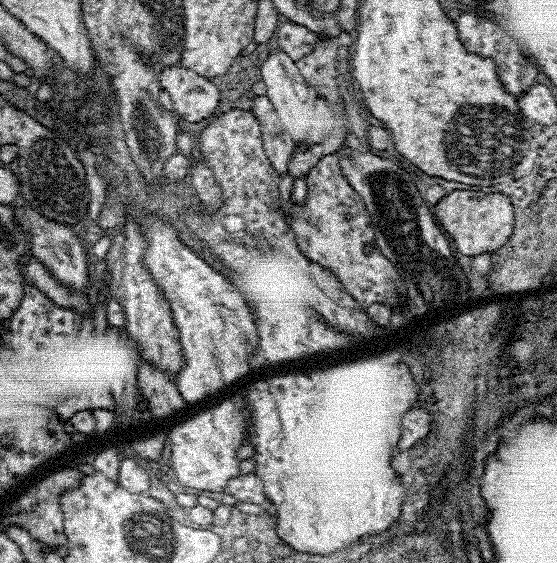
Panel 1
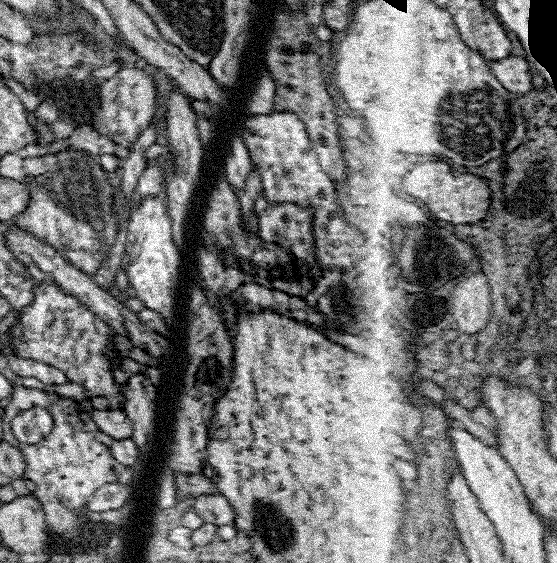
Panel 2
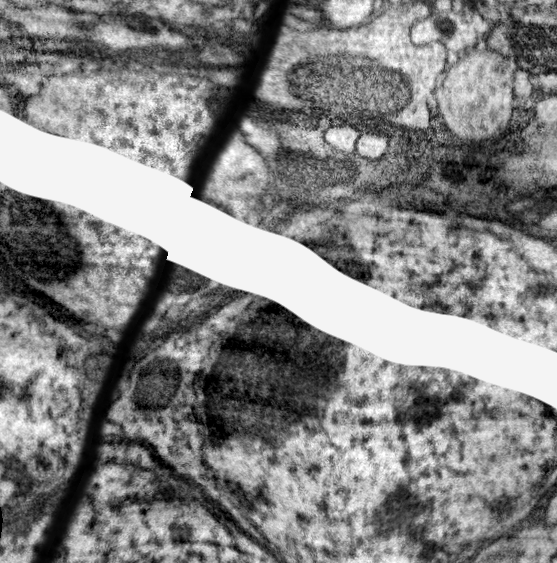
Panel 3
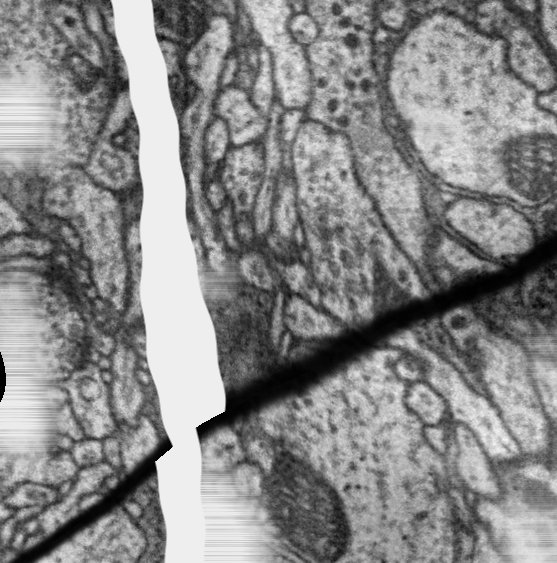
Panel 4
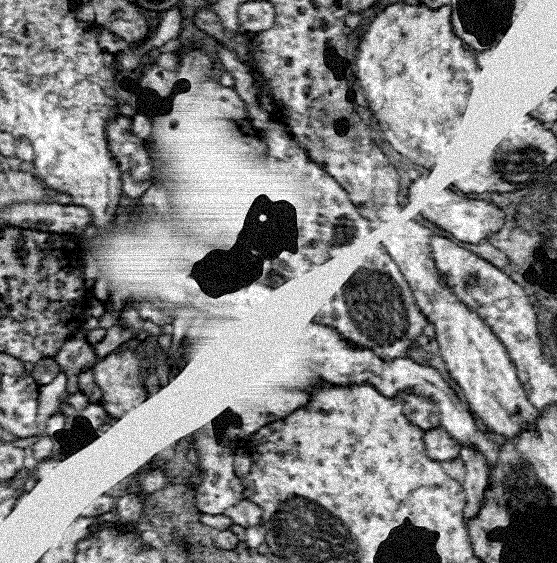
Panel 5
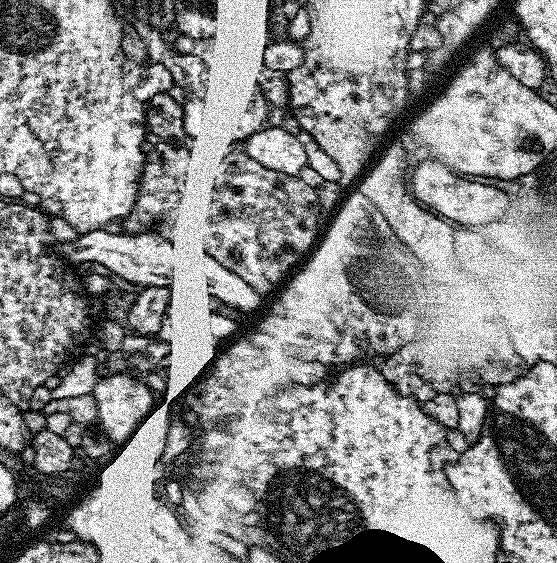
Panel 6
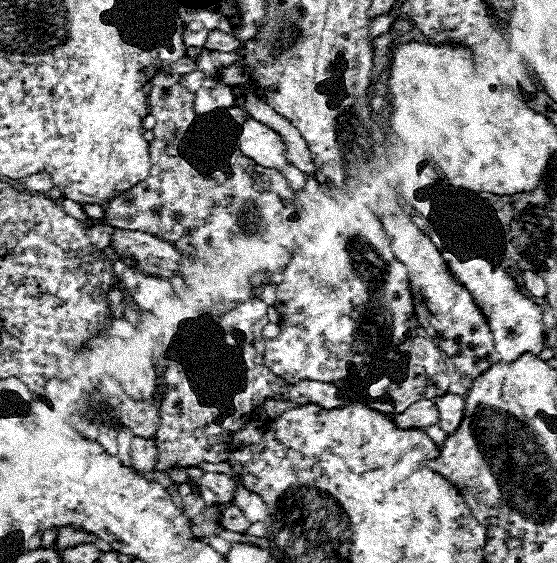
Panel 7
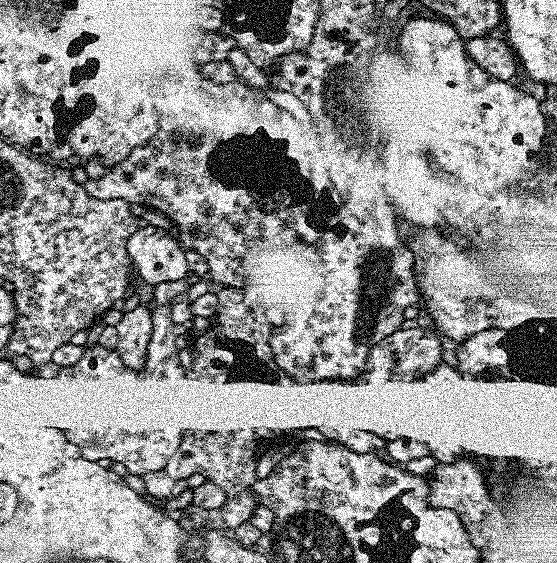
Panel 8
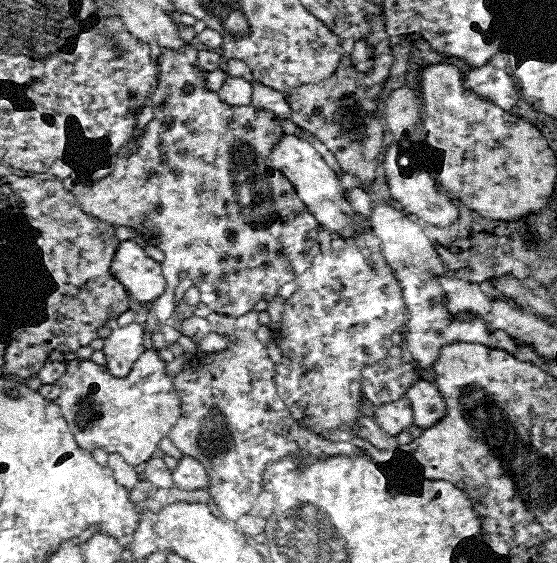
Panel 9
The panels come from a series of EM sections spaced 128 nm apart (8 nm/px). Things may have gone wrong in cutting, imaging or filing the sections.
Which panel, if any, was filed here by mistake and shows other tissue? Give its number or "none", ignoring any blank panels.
3

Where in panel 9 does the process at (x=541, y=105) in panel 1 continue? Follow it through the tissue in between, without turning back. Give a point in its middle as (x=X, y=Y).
(x=489, y=82)

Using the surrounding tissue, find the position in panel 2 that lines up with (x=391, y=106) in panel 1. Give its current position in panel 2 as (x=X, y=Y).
(x=370, y=101)

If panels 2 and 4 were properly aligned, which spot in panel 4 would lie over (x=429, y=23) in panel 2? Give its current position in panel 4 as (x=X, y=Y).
(x=480, y=50)

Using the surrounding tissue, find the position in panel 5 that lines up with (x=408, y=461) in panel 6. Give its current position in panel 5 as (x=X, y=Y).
(x=405, y=492)

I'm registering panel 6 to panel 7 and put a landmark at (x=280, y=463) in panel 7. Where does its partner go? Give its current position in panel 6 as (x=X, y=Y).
(x=282, y=450)

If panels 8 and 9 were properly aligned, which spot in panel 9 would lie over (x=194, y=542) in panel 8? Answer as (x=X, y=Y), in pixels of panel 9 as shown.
(x=186, y=533)

